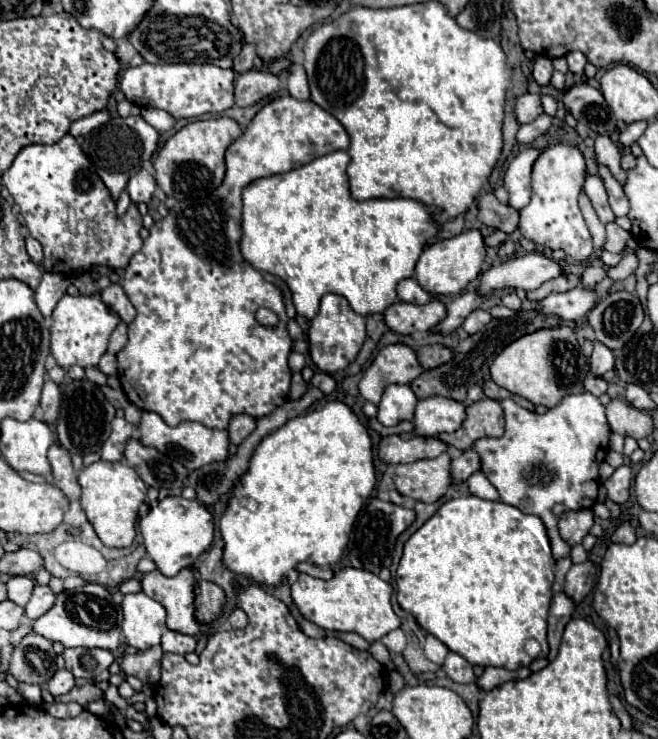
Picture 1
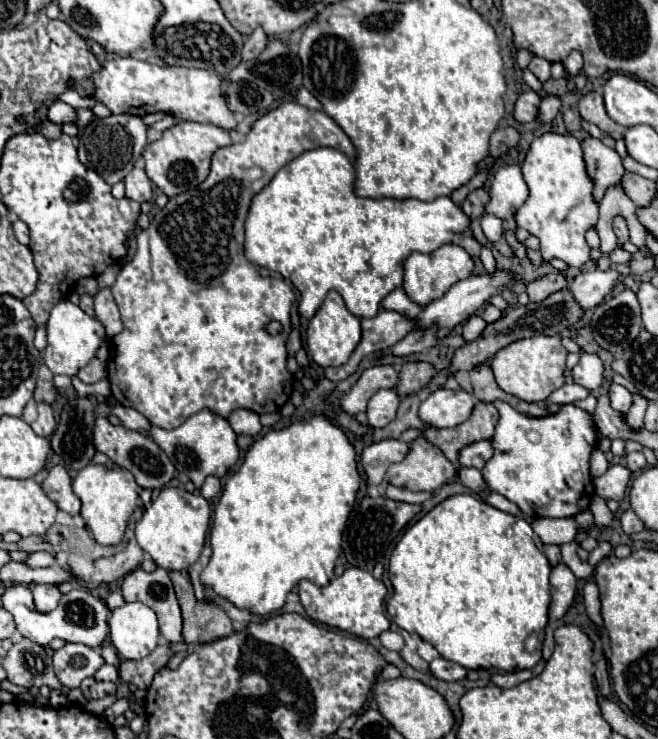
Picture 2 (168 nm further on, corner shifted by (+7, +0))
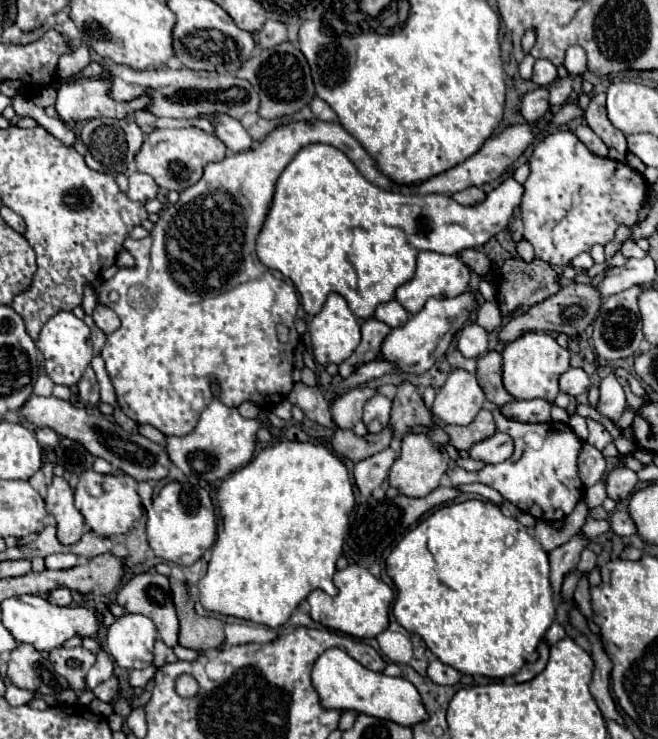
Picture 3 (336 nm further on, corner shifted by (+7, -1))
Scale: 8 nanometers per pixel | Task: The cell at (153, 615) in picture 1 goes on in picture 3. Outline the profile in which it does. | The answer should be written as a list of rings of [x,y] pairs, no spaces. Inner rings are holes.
[[[124,614],[108,626],[106,648],[120,668],[134,670],[152,664],[156,626],[144,614]]]

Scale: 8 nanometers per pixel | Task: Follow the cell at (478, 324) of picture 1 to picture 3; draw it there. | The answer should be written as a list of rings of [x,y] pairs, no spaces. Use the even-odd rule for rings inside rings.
[[[468,324],[460,330],[458,336],[458,350],[466,356],[466,358],[478,358],[480,354],[484,354],[488,348],[488,332],[478,326],[478,324]]]

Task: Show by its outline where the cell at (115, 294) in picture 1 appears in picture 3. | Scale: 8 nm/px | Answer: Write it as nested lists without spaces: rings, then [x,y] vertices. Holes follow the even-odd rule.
[[[98,304],[98,306],[94,308],[92,318],[94,318],[96,326],[98,326],[104,334],[112,334],[112,332],[116,332],[116,330],[120,328],[120,318],[118,318],[118,314],[116,314],[112,308],[104,306],[104,304]]]

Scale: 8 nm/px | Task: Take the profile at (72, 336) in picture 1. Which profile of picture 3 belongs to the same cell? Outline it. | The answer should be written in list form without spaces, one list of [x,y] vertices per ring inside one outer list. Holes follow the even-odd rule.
[[[58,312],[44,324],[36,346],[44,354],[46,374],[54,380],[54,384],[74,386],[80,380],[80,376],[84,374],[86,366],[94,356],[92,344],[88,344],[88,338],[90,338],[90,328],[72,312]]]

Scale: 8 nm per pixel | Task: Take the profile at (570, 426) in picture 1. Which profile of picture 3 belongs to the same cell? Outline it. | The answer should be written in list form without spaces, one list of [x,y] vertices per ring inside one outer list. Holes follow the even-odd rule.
[[[500,406],[494,408],[496,428],[508,434],[514,440],[512,458],[502,464],[488,464],[472,476],[456,476],[456,468],[448,472],[448,478],[454,486],[480,482],[502,494],[504,500],[510,500],[522,512],[532,514],[544,522],[558,522],[572,514],[574,506],[582,498],[584,484],[578,478],[578,454],[582,448],[582,440],[574,434],[568,424],[562,422],[546,422],[546,424],[526,424],[508,418]]]

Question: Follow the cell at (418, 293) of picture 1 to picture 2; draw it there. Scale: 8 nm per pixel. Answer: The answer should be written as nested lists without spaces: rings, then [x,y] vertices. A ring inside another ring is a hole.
[[[394,289],[388,297],[382,299],[380,305],[382,305],[382,309],[396,311],[396,313],[408,317],[408,319],[416,319],[418,313],[420,313],[420,309],[422,309],[420,305],[416,305],[414,301],[410,301],[402,289]]]

